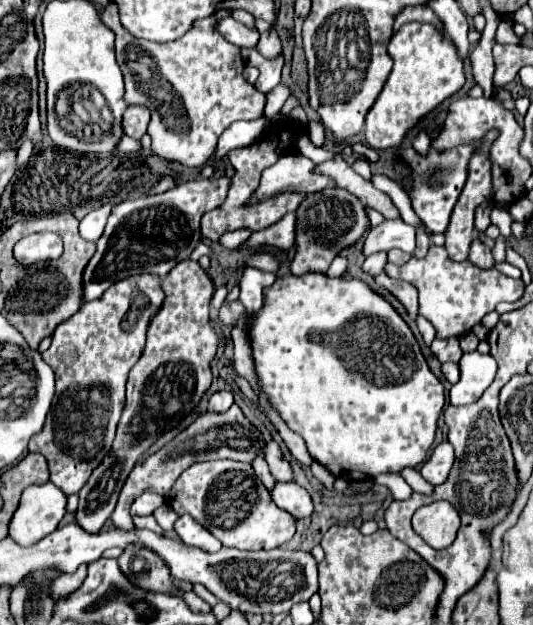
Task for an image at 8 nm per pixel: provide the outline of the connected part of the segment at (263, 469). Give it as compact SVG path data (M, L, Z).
M263 456L255 458L255 462L251 462L251 466L253 466L253 470L255 470L255 476L267 486L267 490L273 490L273 486L275 486L275 478L271 476L269 466L267 466L267 462L263 460Z

